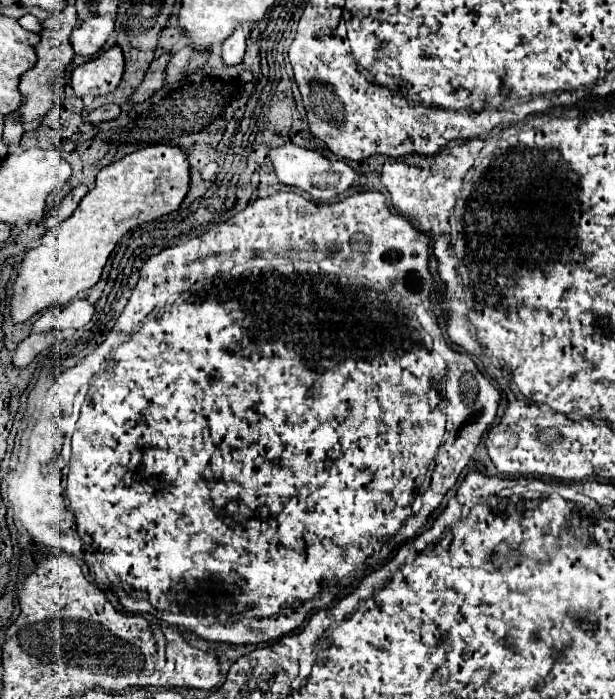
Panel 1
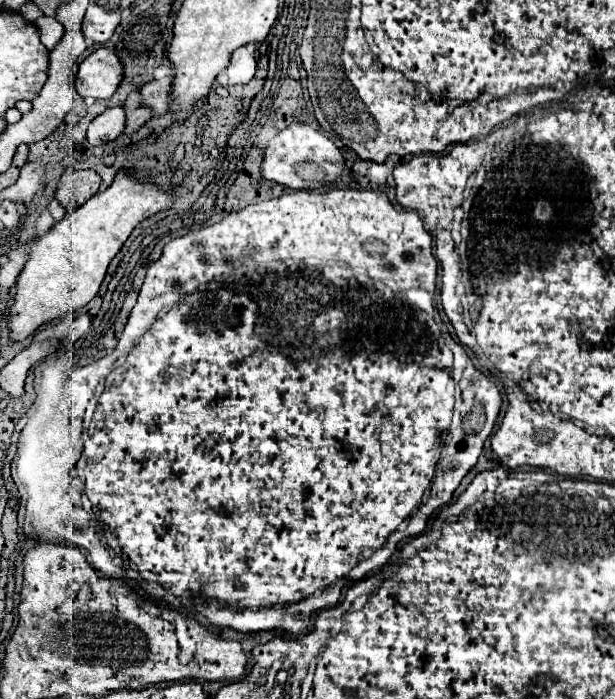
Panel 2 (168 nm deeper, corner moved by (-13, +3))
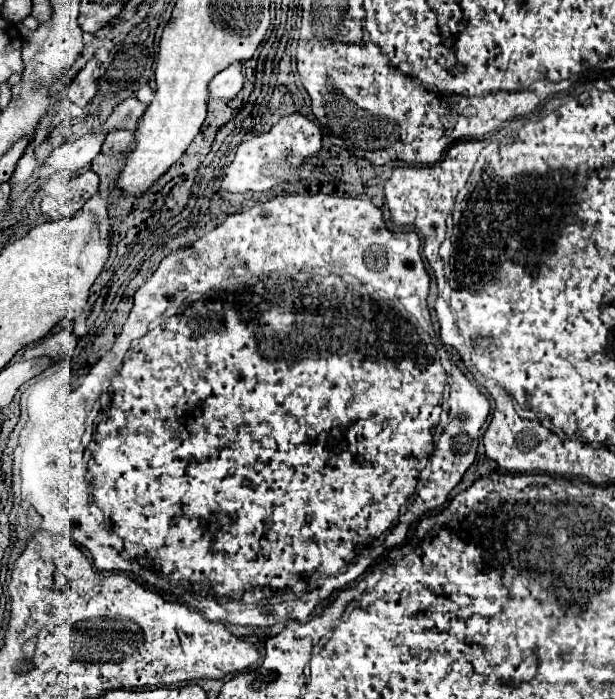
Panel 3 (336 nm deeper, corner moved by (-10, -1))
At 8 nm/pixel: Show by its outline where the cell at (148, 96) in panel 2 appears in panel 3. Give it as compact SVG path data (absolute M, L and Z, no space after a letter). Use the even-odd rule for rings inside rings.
M130 97L130 99L122 101L112 111L112 115L102 125L102 129L106 129L106 131L112 131L112 129L136 129L136 123L142 119L144 111L146 111L146 103L138 101L136 97Z

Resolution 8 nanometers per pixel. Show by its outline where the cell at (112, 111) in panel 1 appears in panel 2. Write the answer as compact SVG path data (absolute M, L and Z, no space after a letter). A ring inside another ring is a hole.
M111 107L91 121L91 125L87 129L87 143L91 147L105 145L105 143L113 141L117 135L121 135L123 127L125 127L123 107Z

